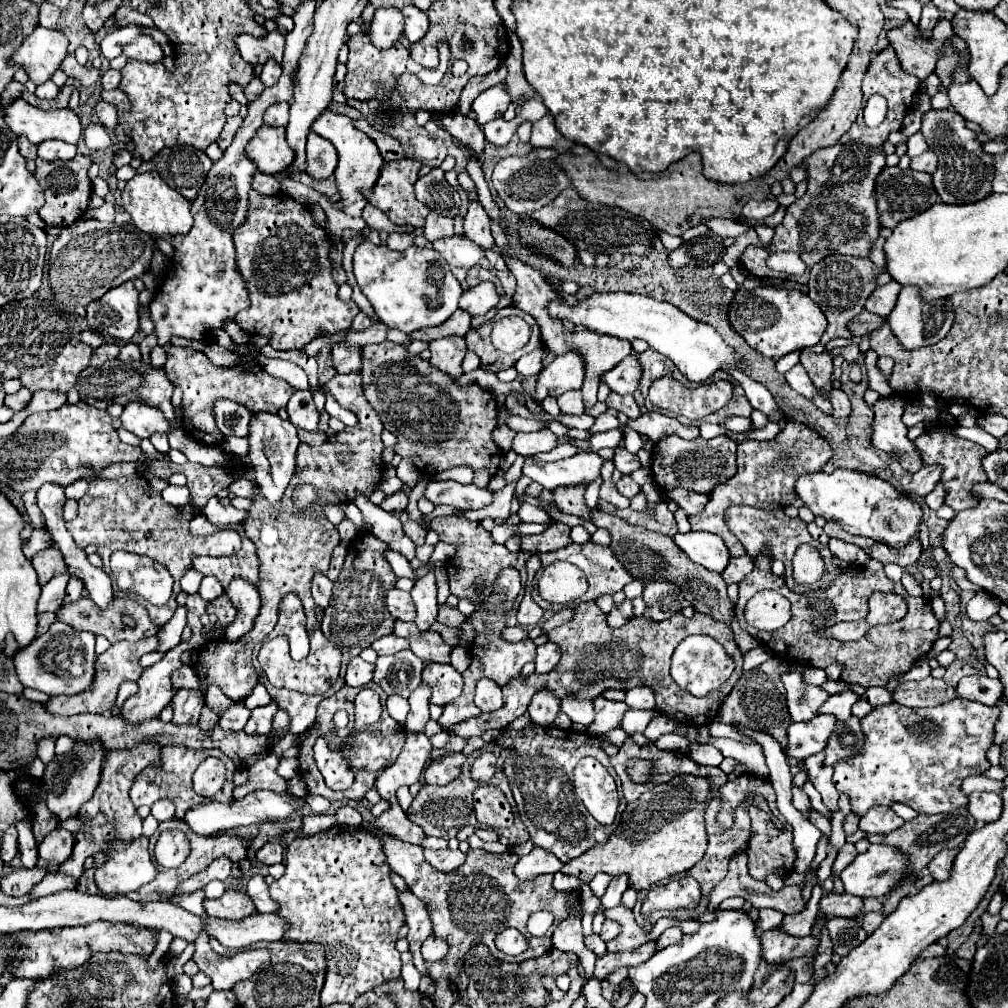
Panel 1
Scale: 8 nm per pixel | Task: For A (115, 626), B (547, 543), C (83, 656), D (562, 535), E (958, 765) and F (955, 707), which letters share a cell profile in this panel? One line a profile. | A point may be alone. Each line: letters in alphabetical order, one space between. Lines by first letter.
A
B D
C
E F

